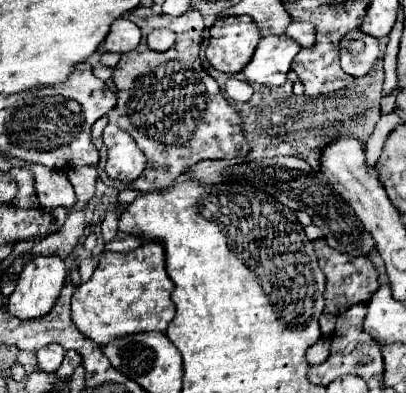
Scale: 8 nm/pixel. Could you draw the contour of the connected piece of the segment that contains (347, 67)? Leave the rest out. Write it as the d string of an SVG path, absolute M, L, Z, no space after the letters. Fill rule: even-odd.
M352 30L340 40L340 64L342 64L342 70L346 74L350 74L350 76L366 76L370 72L370 68L374 66L376 58L378 58L378 38L374 38L370 34L362 34L362 30ZM348 40L364 42L364 50L360 54L352 56L346 50Z

